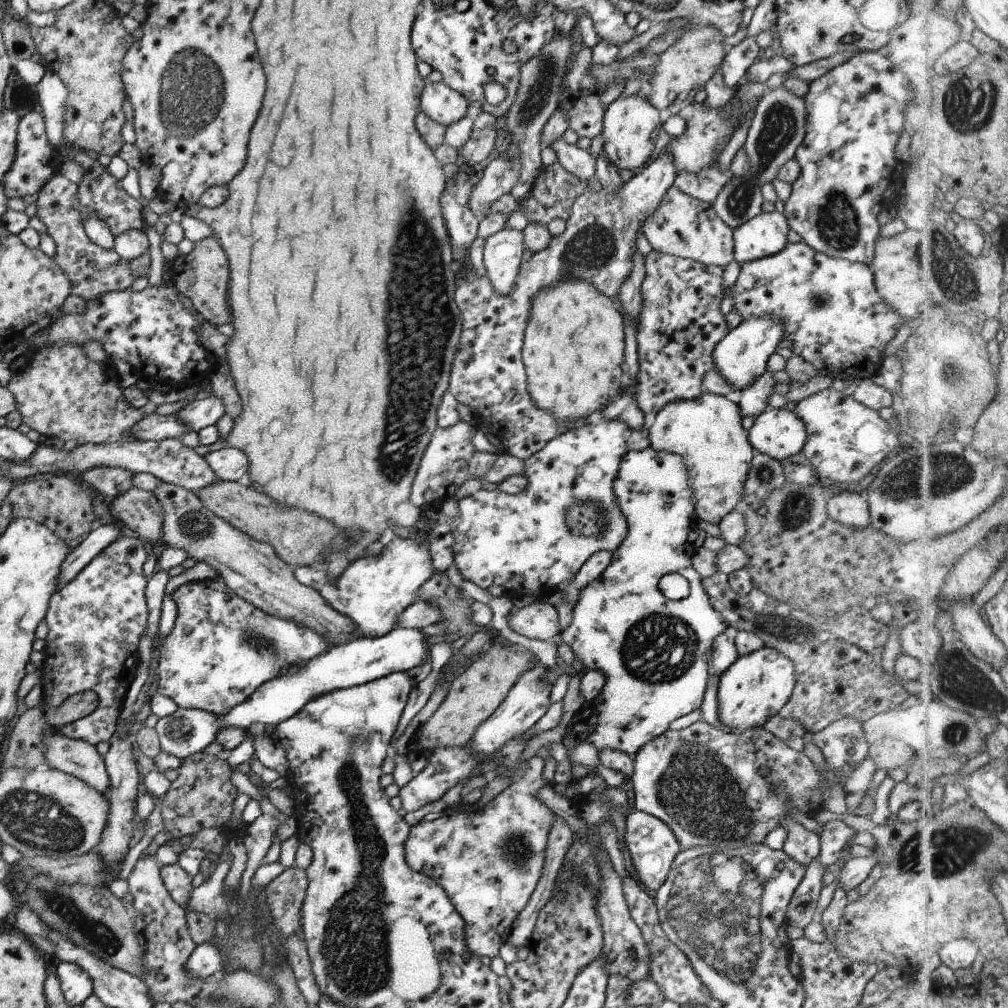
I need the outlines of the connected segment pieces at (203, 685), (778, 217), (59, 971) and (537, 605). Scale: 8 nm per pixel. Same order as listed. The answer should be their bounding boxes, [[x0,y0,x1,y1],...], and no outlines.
[[155,578,328,717],[732,212,789,265],[54,961,92,1007],[508,600,560,641]]

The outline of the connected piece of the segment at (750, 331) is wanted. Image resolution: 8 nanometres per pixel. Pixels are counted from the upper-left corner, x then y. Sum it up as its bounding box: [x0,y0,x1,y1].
[714,317,782,391]

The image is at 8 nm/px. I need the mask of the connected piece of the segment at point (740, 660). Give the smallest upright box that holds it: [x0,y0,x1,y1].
[716,646,794,734]

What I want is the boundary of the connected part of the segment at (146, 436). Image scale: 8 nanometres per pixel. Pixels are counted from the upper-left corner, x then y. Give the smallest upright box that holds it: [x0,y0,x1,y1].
[130,413,187,441]

